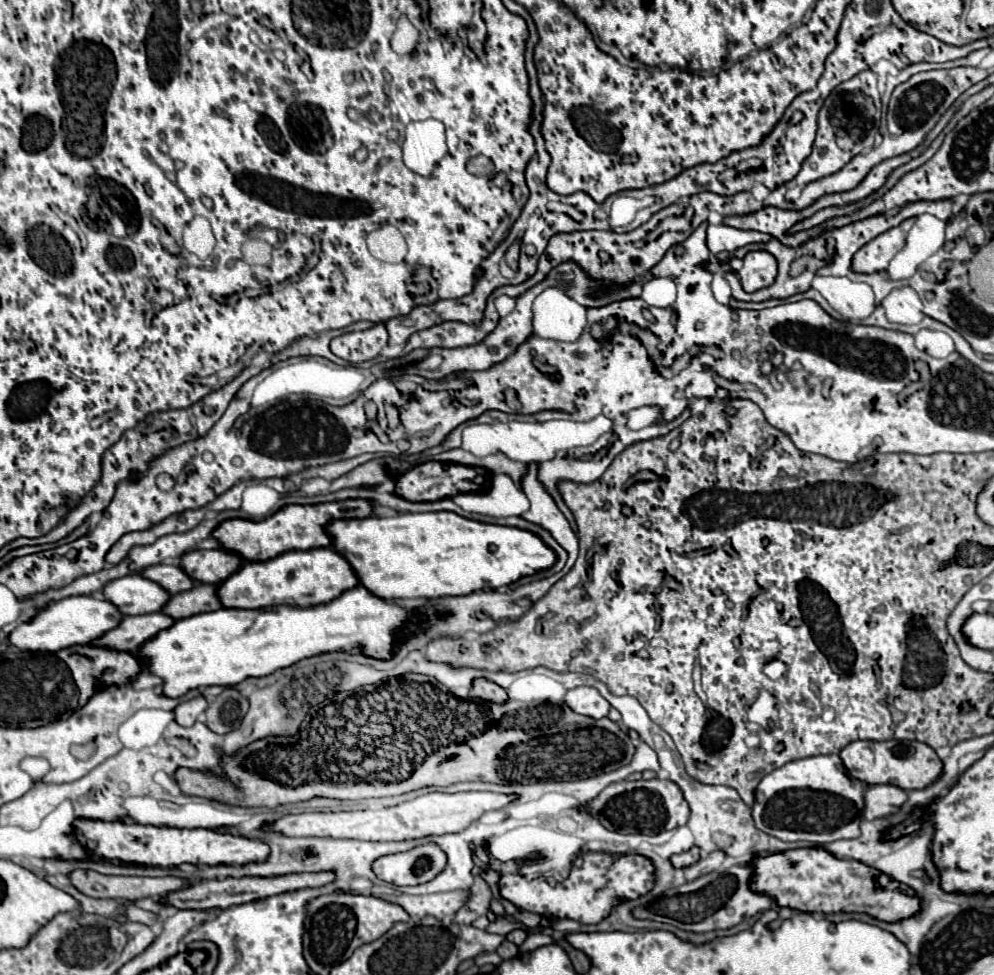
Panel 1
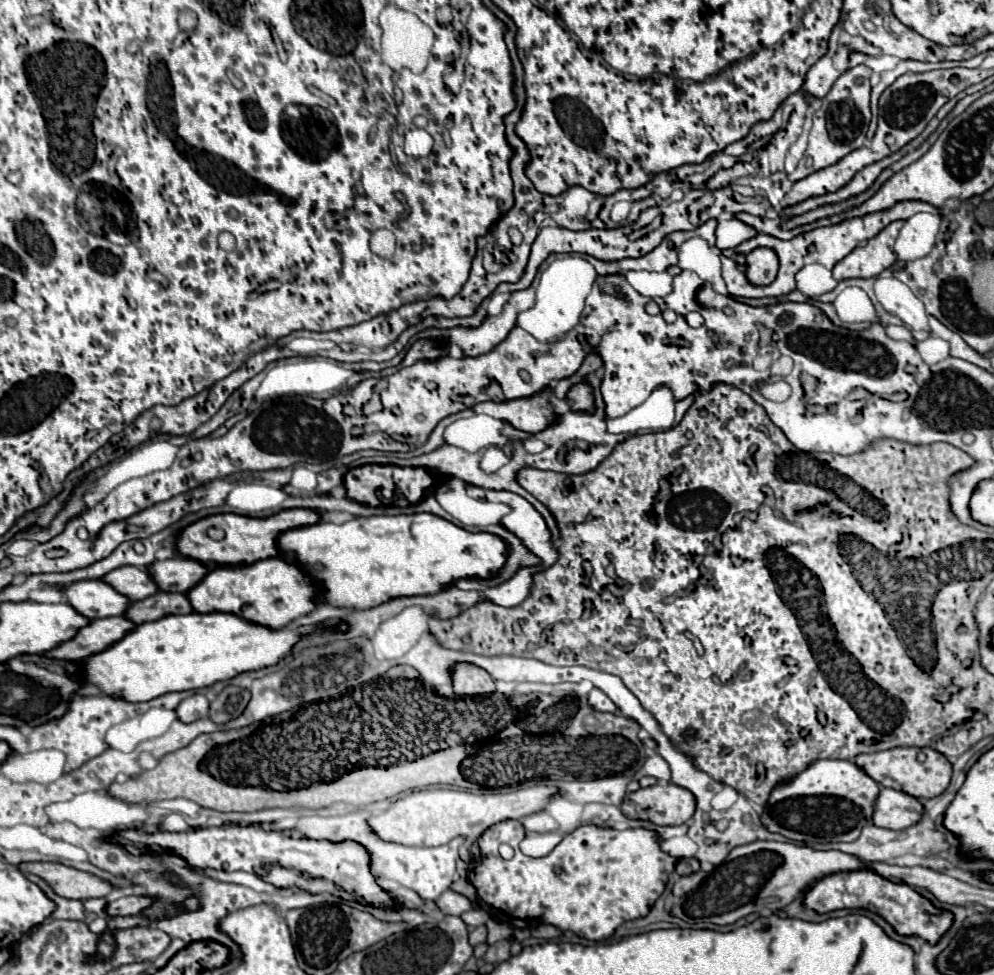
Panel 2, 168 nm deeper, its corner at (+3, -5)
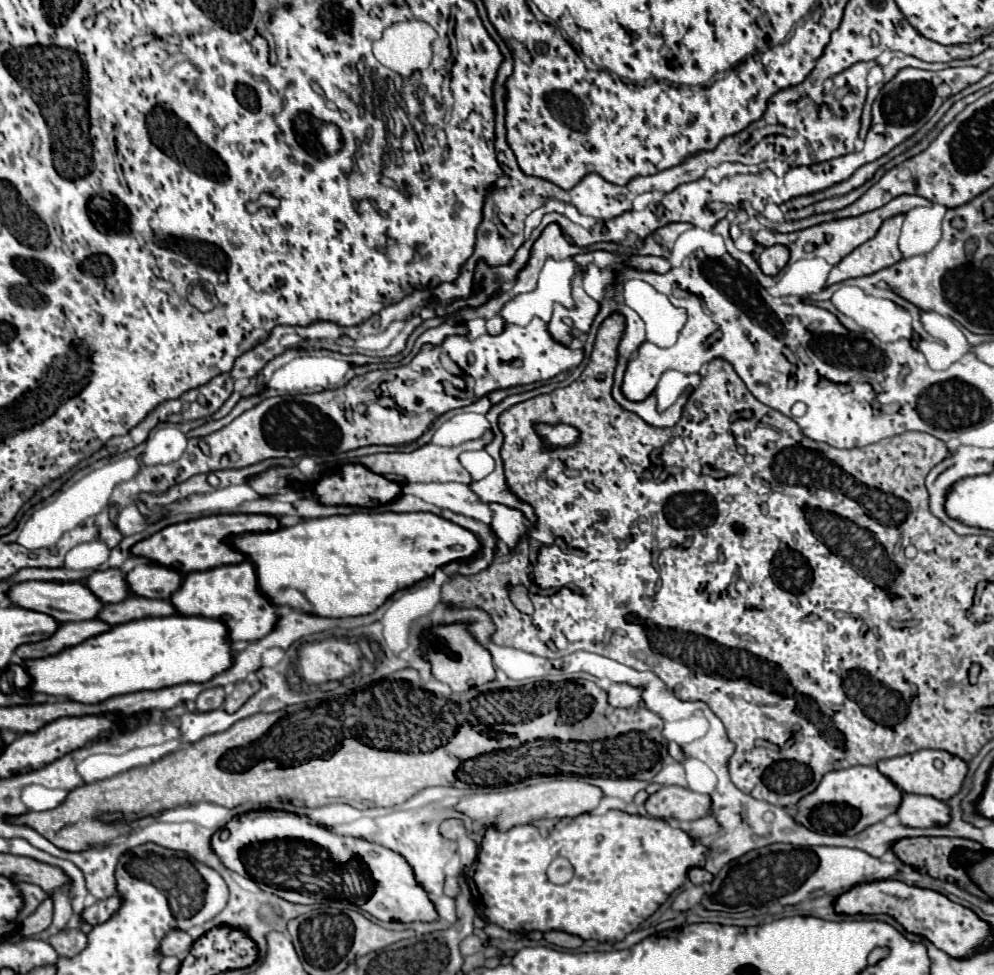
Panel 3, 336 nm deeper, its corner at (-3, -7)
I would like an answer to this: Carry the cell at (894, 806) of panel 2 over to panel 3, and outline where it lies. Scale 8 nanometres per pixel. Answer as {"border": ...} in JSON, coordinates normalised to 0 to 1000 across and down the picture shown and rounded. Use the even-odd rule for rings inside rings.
{"border":[[[907,813],[907,822],[901,836],[911,848],[948,848],[956,842],[954,832],[954,826],[940,817]]]}

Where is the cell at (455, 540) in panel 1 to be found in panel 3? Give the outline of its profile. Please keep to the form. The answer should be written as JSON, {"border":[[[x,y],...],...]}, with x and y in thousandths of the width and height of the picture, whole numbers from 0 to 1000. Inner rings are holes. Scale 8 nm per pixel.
{"border":[[[354,526],[310,532],[296,541],[233,551],[233,559],[258,579],[260,600],[276,621],[292,621],[322,633],[356,633],[376,629],[398,606],[419,600],[455,575],[473,575],[483,567],[483,553],[437,526]]]}

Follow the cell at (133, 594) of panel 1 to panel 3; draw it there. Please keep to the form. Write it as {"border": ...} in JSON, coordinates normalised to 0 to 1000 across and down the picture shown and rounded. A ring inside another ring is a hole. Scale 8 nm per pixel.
{"border":[[[26,596],[26,598],[14,600],[14,602],[8,606],[8,612],[14,616],[14,621],[48,629],[48,631],[56,633],[60,639],[97,635],[97,633],[99,633],[99,625],[103,625],[103,616],[99,616],[99,612],[95,612],[95,608],[91,608],[91,604],[87,604],[82,598]]]}

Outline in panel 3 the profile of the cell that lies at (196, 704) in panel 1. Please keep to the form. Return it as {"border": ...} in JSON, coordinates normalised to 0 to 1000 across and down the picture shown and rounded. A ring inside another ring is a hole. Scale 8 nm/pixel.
{"border":[[[215,705],[215,707],[207,707],[199,713],[197,717],[197,729],[199,731],[209,731],[209,729],[217,729],[221,727],[225,721],[225,707],[223,705]]]}

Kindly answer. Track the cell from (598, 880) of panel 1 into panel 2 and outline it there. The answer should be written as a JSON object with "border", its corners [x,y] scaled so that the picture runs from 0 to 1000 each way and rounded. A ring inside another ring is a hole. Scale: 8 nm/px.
{"border":[[[503,842],[495,846],[491,852],[487,852],[481,861],[483,875],[487,885],[481,885],[475,891],[473,904],[479,910],[481,920],[485,926],[493,930],[493,934],[501,934],[501,938],[509,938],[515,943],[543,943],[545,947],[553,947],[563,951],[565,955],[577,955],[579,959],[592,963],[592,965],[608,965],[616,961],[616,957],[630,945],[650,941],[658,924],[668,914],[674,895],[680,889],[680,881],[664,871],[664,858],[660,852],[654,850],[628,850],[622,852],[614,848],[598,848],[598,846],[584,846],[575,854],[571,854],[569,861],[565,861],[549,879],[529,879],[523,873],[523,863],[527,861],[529,850],[523,842]],[[503,865],[511,865],[517,871],[515,881],[505,881],[501,875]],[[555,887],[567,887],[565,895],[559,897]]]}

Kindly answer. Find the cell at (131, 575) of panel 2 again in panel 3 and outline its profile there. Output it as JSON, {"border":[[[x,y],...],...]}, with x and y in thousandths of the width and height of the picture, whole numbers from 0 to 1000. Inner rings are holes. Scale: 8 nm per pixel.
{"border":[[[107,584],[107,586],[95,586],[87,594],[87,602],[103,616],[103,618],[119,618],[127,612],[133,612],[131,600],[127,596],[127,588],[121,584]]]}

